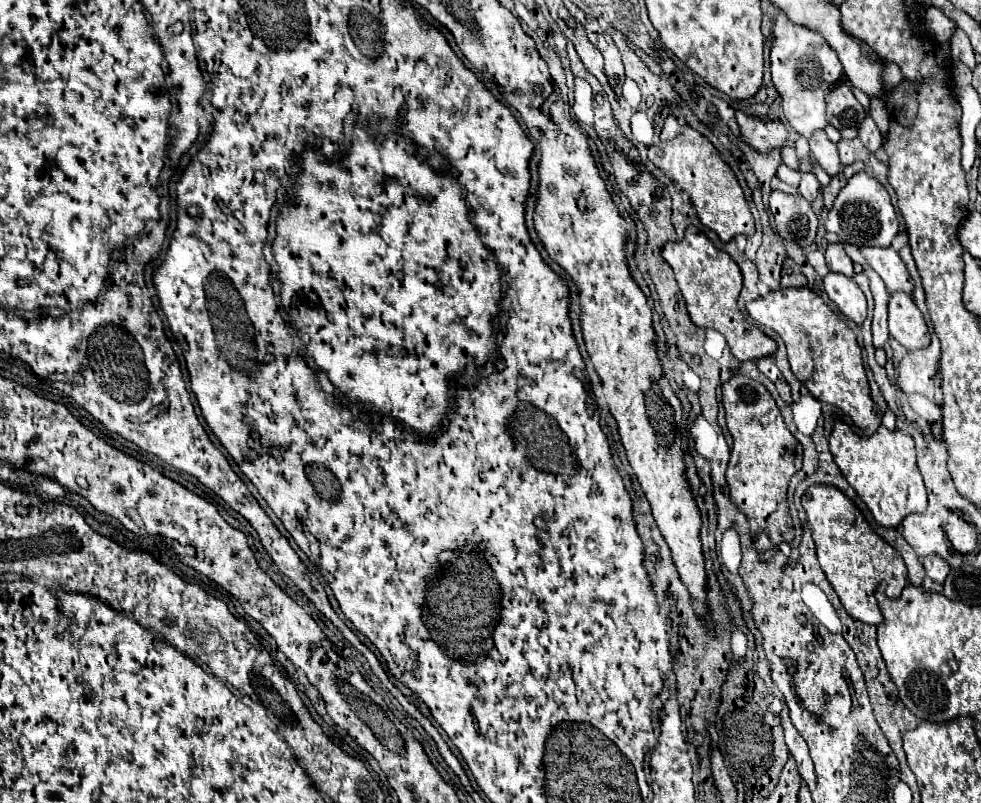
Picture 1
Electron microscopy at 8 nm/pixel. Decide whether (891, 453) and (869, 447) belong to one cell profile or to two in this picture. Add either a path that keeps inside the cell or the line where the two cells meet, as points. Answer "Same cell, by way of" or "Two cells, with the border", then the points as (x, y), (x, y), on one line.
Same cell, by way of (880, 449)

